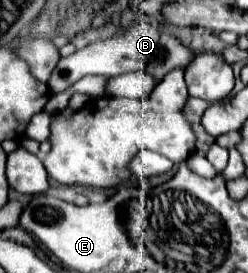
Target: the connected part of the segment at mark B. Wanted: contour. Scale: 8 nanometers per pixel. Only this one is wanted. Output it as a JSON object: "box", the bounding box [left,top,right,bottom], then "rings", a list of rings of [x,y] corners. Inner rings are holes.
{"box":[48,20,194,94],"rings":[[[140,20],[108,40],[88,44],[86,48],[76,50],[72,56],[62,58],[48,80],[48,88],[52,94],[58,94],[88,74],[112,78],[112,76],[120,76],[120,74],[128,74],[136,70],[144,70],[146,74],[154,76],[156,84],[160,84],[160,80],[172,68],[182,68],[182,70],[188,68],[188,64],[192,62],[192,56],[194,56],[192,48],[182,44],[182,40],[170,34],[164,34],[156,24],[150,24],[148,20]]]}

